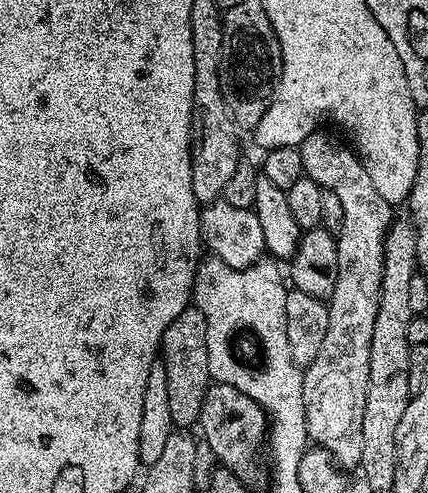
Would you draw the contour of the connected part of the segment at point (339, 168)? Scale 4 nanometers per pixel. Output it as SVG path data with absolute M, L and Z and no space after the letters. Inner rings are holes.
M318 132L307 136L299 147L302 156L304 177L315 180L322 190L335 192L343 203L343 224L336 235L337 255L339 256L339 277L335 279L335 292L327 299L329 323L327 336L323 336L323 348L319 356L303 370L303 392L301 407L305 410L305 428L308 441L315 446L327 448L331 456L342 468L360 467L363 452L363 408L367 408L367 386L371 376L371 336L375 336L375 316L379 312L379 292L383 280L383 256L385 237L389 225L395 221L394 207L371 184L367 168L361 166L361 159L344 141Z

